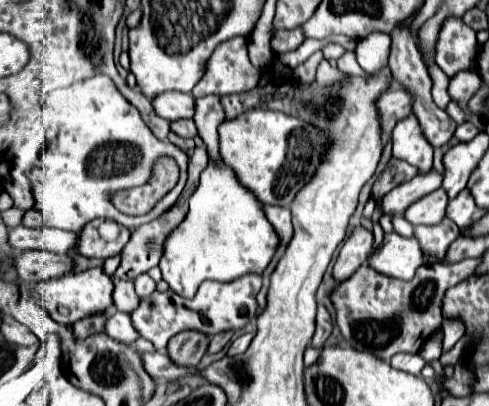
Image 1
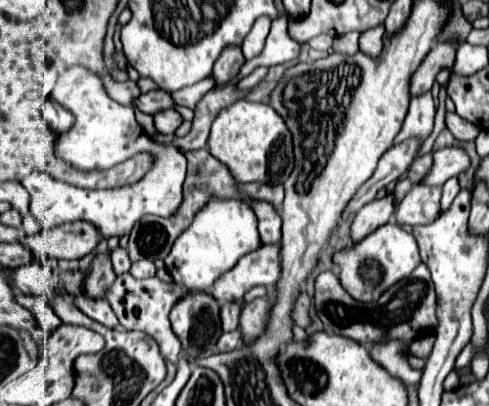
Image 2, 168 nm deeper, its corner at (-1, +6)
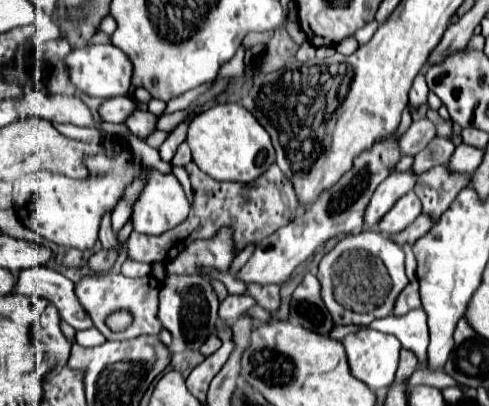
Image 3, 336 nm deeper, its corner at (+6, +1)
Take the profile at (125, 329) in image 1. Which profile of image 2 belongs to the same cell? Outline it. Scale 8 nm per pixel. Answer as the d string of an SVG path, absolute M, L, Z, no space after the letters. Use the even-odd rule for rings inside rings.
M84 294L80 300L74 298L74 302L76 302L76 306L78 306L86 316L90 316L92 320L96 320L96 322L108 326L108 328L116 328L116 326L120 324L118 318L116 318L116 314L114 314L114 310L112 310L112 306L110 306L106 300L90 300L90 298Z

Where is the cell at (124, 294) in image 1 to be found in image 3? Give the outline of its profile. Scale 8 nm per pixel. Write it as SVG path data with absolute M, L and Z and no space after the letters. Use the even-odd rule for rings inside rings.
M105 213L101 219L101 229L99 229L99 241L103 243L103 247L115 247L115 233L111 227L111 213Z

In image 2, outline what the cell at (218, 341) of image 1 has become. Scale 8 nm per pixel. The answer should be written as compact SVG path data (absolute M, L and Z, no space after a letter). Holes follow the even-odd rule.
M224 304L222 312L222 330L224 332L232 332L238 328L238 318L240 318L240 304Z

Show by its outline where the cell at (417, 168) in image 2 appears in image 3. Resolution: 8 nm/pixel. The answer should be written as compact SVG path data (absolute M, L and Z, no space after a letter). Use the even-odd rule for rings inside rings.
M439 165L437 169L419 175L413 191L421 199L423 213L429 215L433 221L439 221L439 217L449 209L457 193L469 185L471 175L455 173L447 165Z

